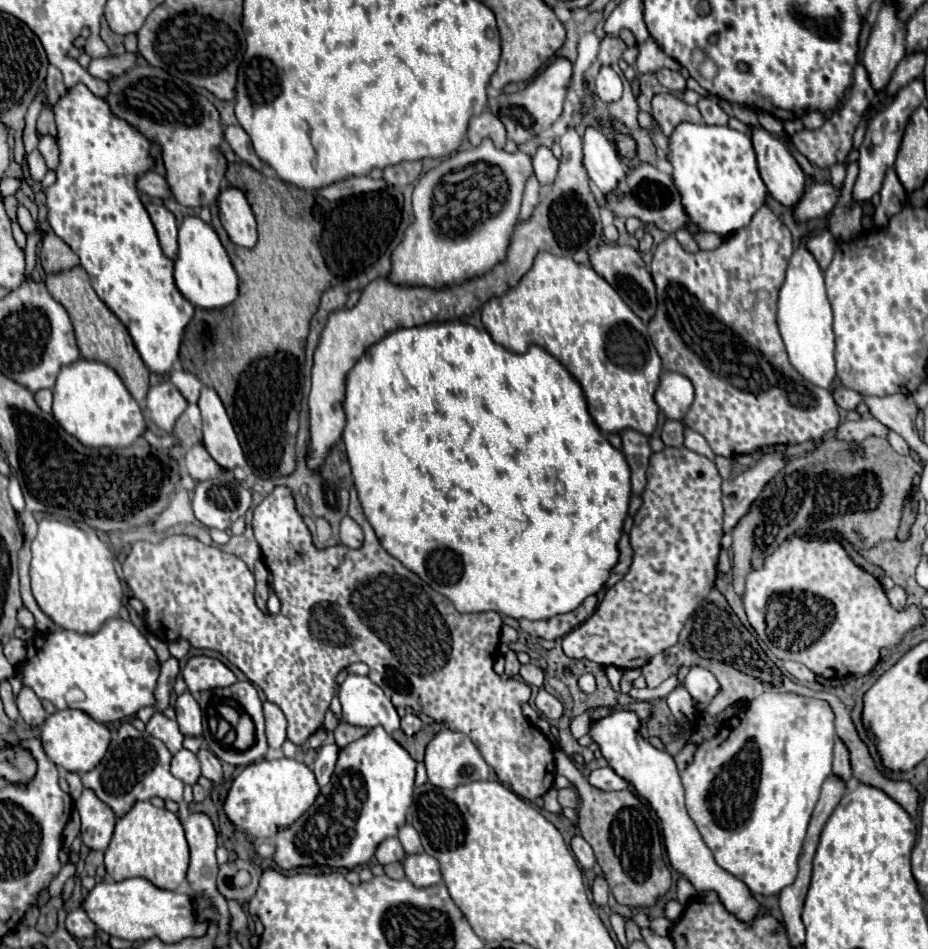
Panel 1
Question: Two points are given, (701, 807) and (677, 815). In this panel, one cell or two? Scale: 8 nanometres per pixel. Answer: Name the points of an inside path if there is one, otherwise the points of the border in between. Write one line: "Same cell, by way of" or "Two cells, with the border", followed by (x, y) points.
Two cells, with the border (681, 770), (680, 777), (684, 786), (687, 812), (716, 860)

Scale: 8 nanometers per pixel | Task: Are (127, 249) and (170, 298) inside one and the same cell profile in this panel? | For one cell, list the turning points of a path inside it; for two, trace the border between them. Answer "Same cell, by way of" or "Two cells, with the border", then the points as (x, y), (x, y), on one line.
Same cell, by way of (159, 302)

